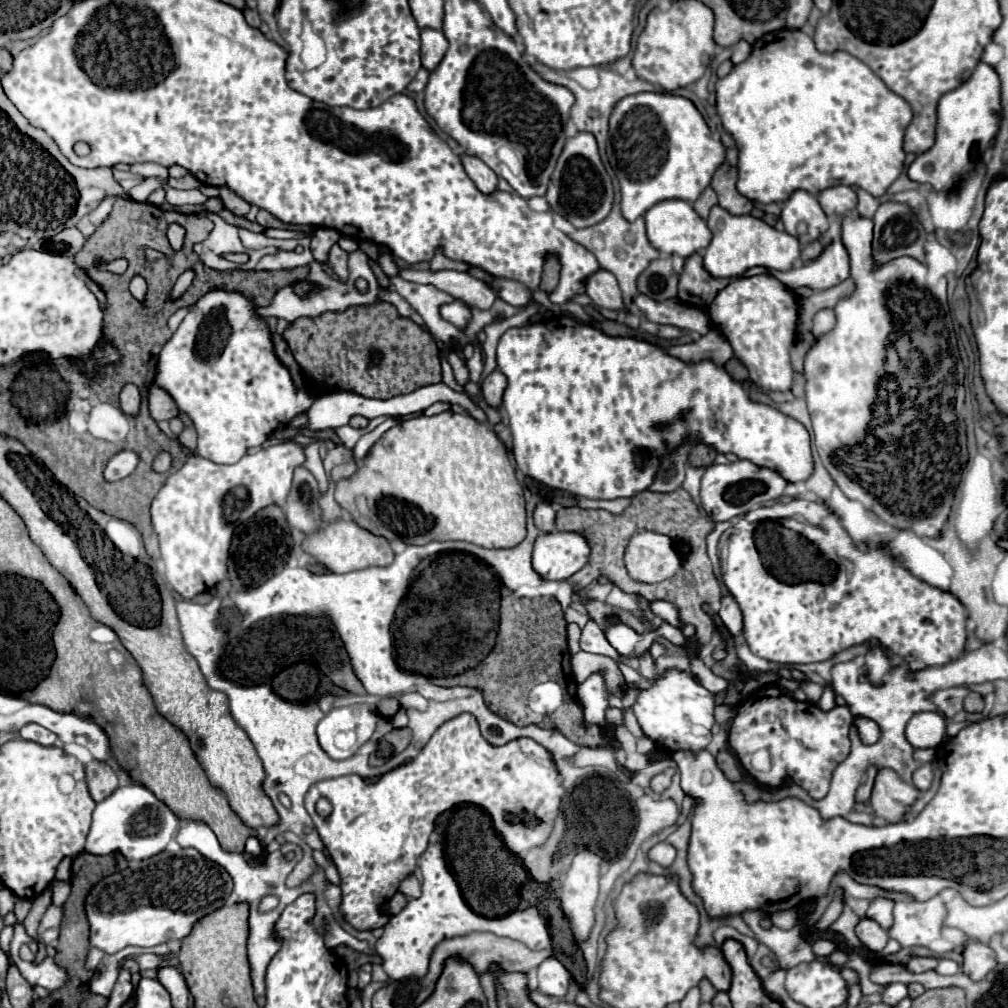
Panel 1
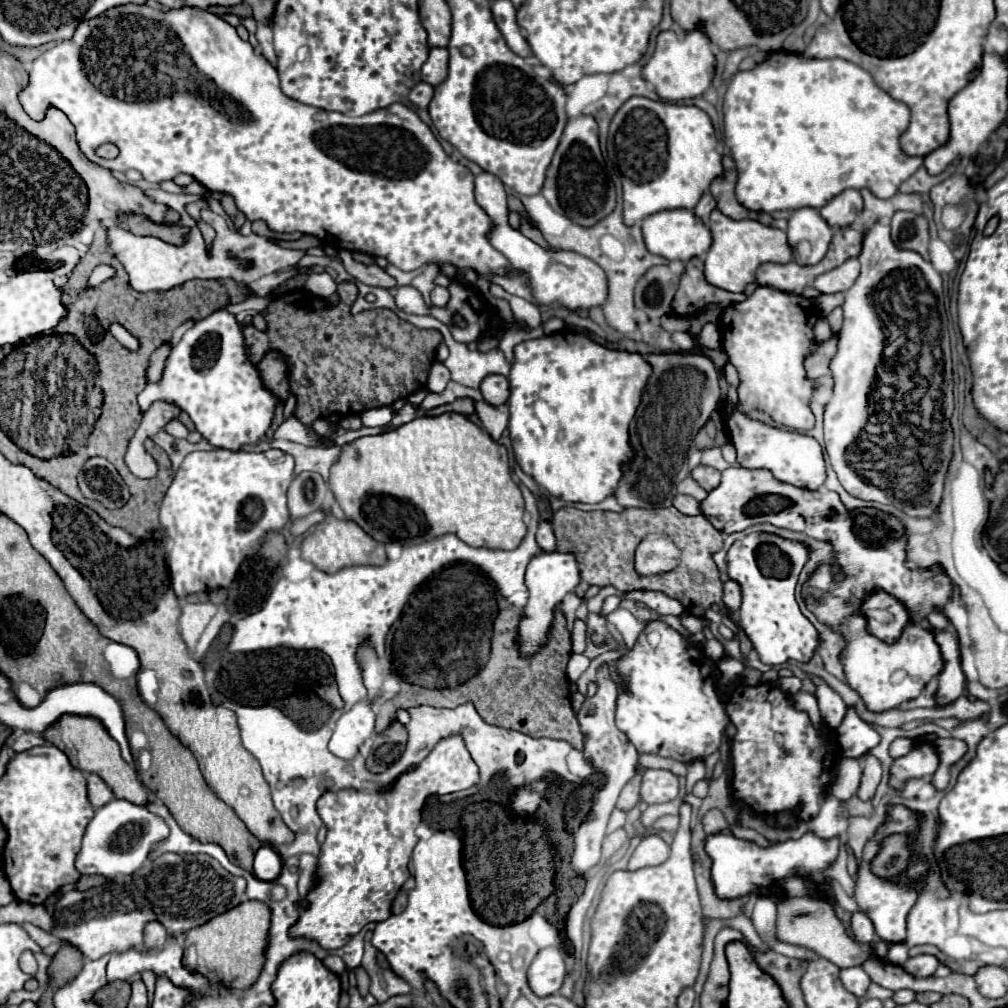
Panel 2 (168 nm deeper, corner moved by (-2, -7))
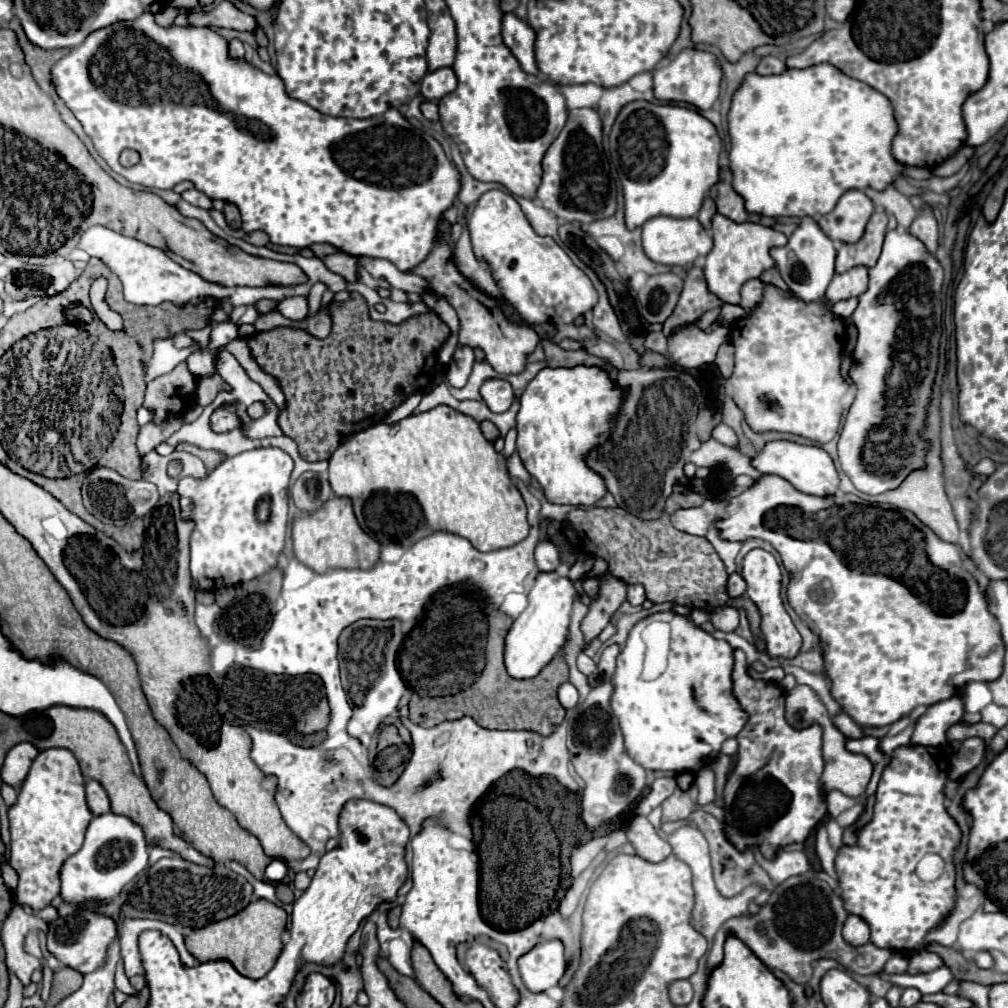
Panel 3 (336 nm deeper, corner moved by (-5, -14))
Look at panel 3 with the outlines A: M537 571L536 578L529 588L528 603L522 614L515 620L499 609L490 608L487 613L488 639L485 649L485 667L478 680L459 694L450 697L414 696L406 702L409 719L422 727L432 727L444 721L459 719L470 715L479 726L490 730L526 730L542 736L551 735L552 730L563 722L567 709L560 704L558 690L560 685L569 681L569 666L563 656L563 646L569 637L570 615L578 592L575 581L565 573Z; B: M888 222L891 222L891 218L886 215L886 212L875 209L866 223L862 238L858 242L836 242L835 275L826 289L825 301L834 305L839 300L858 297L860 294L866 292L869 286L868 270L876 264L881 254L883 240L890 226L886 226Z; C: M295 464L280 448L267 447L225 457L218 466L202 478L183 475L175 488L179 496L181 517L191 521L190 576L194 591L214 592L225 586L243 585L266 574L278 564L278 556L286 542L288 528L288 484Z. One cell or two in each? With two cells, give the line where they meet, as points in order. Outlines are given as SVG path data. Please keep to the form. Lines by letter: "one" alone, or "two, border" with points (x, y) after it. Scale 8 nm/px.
A: two, border (514, 620), (505, 635), (503, 650), (503, 664), (513, 677), (532, 677), (561, 652)
B: two, border (868, 269), (864, 265), (855, 265), (841, 273), (835, 273)
C: one

